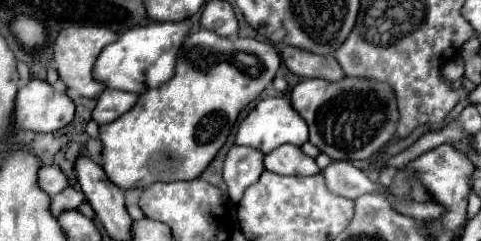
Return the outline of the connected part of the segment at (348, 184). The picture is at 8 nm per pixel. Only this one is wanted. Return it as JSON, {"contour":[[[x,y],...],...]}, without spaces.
{"contour":[[[331,162],[323,170],[323,176],[333,194],[341,194],[351,200],[357,200],[359,194],[367,192],[387,192],[385,186],[381,186],[379,182],[371,182],[367,174],[355,168],[351,162]]]}

